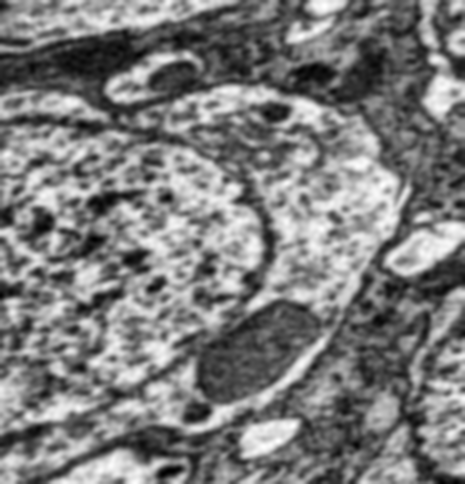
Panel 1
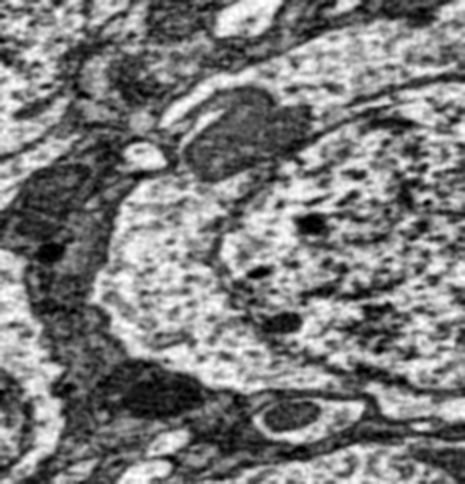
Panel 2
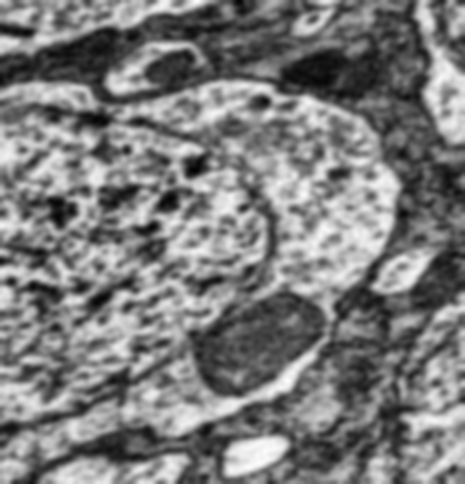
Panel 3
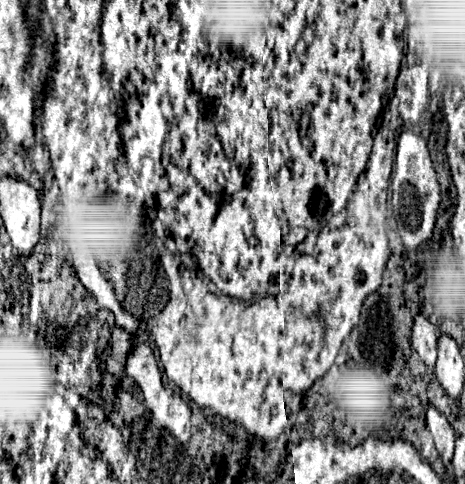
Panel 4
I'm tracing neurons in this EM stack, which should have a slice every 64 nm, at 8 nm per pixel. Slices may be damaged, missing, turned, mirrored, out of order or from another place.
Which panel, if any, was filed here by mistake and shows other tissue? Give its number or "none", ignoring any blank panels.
none

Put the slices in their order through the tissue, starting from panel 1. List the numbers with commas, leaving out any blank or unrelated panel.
1, 3, 4, 2

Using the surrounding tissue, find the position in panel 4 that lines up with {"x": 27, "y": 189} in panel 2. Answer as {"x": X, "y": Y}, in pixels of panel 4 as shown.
{"x": 155, "y": 476}

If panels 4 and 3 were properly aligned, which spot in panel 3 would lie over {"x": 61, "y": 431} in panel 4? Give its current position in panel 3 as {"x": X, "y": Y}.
{"x": 439, "y": 371}

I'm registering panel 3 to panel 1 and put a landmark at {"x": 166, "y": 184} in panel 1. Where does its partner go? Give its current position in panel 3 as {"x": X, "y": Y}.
{"x": 175, "y": 180}

